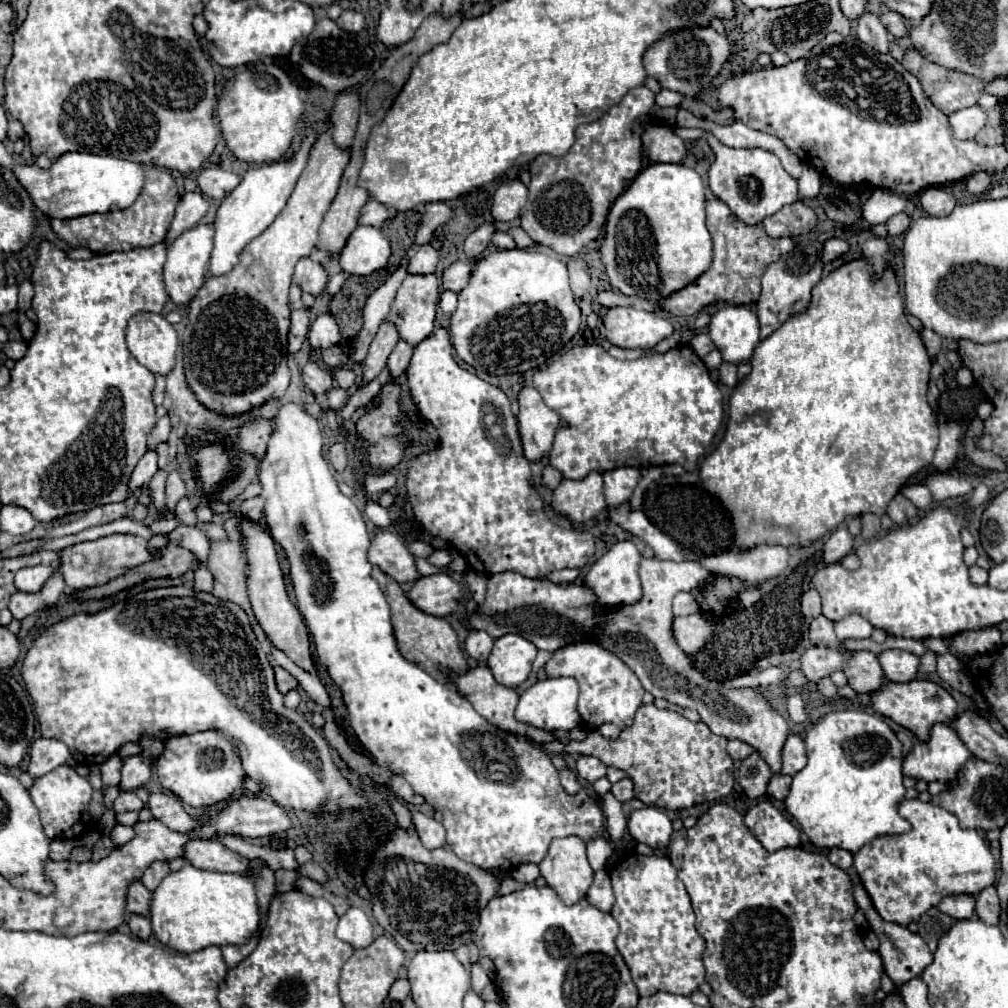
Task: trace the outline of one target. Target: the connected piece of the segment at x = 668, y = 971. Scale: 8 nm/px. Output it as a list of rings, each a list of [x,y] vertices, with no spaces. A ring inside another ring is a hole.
[[[632,854],[610,872],[610,878],[616,894],[610,914],[620,926],[616,946],[630,968],[640,996],[646,998],[656,992],[690,996],[700,990],[706,976],[702,962],[706,942],[694,926],[688,892],[672,862],[666,856]]]

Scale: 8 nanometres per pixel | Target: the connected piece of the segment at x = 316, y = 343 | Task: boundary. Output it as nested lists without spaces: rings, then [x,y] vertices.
[[[320,314],[312,322],[310,332],[308,332],[310,346],[326,350],[326,348],[338,344],[338,340],[340,340],[340,330],[338,330],[338,324],[334,322],[334,318],[330,314]]]

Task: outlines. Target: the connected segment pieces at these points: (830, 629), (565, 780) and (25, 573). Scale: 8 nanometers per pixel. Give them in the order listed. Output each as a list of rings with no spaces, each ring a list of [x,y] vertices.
[[[822,614],[812,620],[810,624],[810,640],[814,646],[826,646],[826,648],[842,648],[836,634],[834,634],[834,624],[824,618]]]
[[[566,768],[560,770],[560,778],[562,778],[562,786],[568,794],[578,794],[578,790],[582,790],[582,784],[572,770],[566,770]]]
[[[42,564],[22,568],[22,570],[18,570],[16,580],[14,580],[16,588],[20,592],[38,592],[44,586],[44,582],[52,576],[52,572],[54,572],[52,566],[42,566]]]

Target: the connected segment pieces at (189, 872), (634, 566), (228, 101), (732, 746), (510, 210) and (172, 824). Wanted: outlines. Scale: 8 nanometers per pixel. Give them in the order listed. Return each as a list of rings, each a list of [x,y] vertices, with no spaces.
[[[184,864],[178,872],[168,874],[152,894],[150,920],[156,938],[176,952],[198,952],[208,946],[246,944],[258,928],[258,900],[254,882],[240,874],[222,874],[198,870]]]
[[[622,540],[616,542],[600,560],[594,562],[590,572],[584,578],[584,584],[594,590],[598,596],[598,606],[602,608],[618,608],[622,604],[636,604],[642,598],[640,590],[640,576],[638,576],[638,566],[640,566],[640,552],[632,540]]]
[[[256,62],[246,66],[240,74],[236,74],[234,80],[230,80],[218,100],[218,118],[222,136],[228,144],[228,148],[234,152],[236,158],[248,162],[248,164],[268,164],[280,160],[292,146],[294,136],[298,134],[298,124],[304,116],[304,100],[300,96],[300,88],[290,82],[286,72],[276,64],[264,64]]]
[[[730,740],[728,746],[726,746],[726,750],[728,750],[728,754],[730,754],[732,760],[744,760],[746,756],[750,756],[754,752],[754,748],[750,744],[740,742],[740,740]]]
[[[520,180],[504,182],[494,192],[494,202],[492,202],[494,220],[512,222],[514,218],[518,218],[520,208],[526,204],[526,196],[528,196],[528,188]]]
[[[164,792],[150,794],[148,808],[150,808],[152,816],[156,820],[164,822],[170,830],[190,832],[190,830],[194,830],[198,826],[198,822],[194,822],[192,816],[186,814],[186,810],[182,808],[182,802],[176,796],[172,796],[172,794],[164,794]]]

